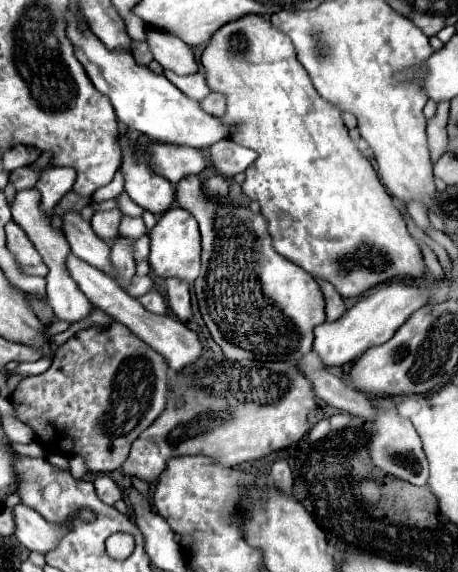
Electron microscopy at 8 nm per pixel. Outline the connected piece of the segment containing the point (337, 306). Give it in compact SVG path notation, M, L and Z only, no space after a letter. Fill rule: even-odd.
M316 277L316 283L320 285L320 289L322 289L322 293L324 293L326 317L328 317L328 321L336 321L336 319L342 317L342 313L346 311L344 299L338 295L338 291L336 291L328 281L322 281L320 277Z

